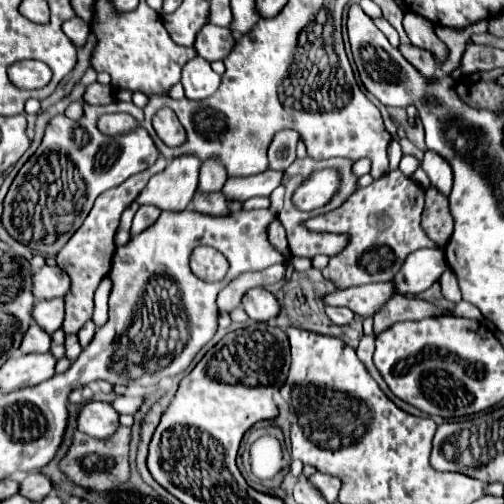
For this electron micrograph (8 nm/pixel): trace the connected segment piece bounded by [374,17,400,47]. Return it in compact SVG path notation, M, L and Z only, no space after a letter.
M382 17L382 19L374 19L374 21L376 21L376 27L386 35L386 39L388 39L394 47L398 47L400 41L398 41L398 33L396 33L396 29L394 29L384 17Z

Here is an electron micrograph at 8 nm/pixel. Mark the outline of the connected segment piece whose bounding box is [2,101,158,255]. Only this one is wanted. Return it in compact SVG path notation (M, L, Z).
M122 101L102 107L88 105L84 117L76 123L66 115L56 115L50 119L36 153L14 177L2 203L2 225L10 237L30 247L34 253L56 255L80 229L100 193L118 187L158 159L156 145L142 125L126 135L102 135L96 129L96 119L108 111L124 111L134 115L136 121L144 121L140 107Z

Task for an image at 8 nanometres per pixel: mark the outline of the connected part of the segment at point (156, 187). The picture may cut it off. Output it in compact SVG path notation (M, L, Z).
M180 155L168 167L154 175L138 195L140 205L156 205L160 209L182 211L190 205L198 187L200 159L196 155Z

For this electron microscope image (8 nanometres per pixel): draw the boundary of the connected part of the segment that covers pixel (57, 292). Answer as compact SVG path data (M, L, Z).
M44 265L40 271L32 277L32 295L40 299L56 299L68 293L70 279L60 267L48 267Z

